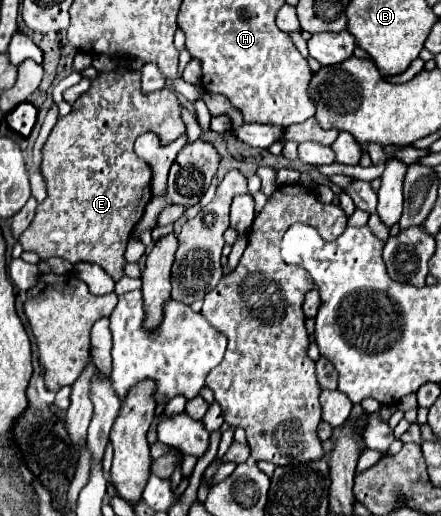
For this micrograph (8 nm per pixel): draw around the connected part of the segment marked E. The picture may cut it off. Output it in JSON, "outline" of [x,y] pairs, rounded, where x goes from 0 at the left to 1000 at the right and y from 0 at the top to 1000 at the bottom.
{"outline":[[[311,136],[293,140],[234,140],[224,151],[206,155],[206,171],[184,182],[166,213],[134,229],[125,248],[116,252],[107,275],[93,287],[93,337],[107,357],[107,384],[84,399],[75,434],[43,457],[52,484],[75,484],[93,504],[116,496],[147,500],[161,512],[206,508],[224,512],[261,547],[283,535],[283,481],[288,465],[320,426],[333,391],[342,388],[342,329],[333,314],[311,306],[302,295],[302,275],[311,264],[329,256],[356,256],[370,264],[370,252],[397,252],[397,260],[379,264],[406,267],[420,256],[420,240],[406,225],[406,194],[392,174],[370,171],[361,178],[324,182],[320,178],[320,143]]]}

